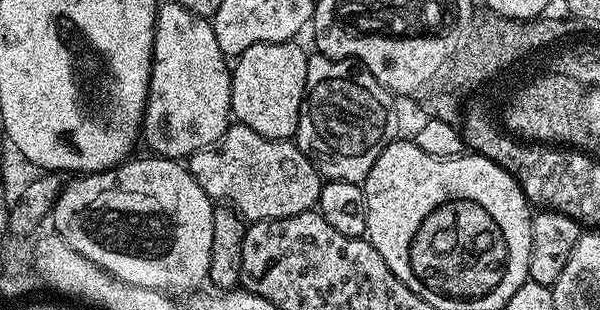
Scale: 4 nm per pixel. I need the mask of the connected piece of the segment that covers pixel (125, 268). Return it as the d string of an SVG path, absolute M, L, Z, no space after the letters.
M149 157L153 159L137 158L130 158L128 161L107 171L81 173L76 177L70 178L73 180L66 187L64 184L60 188L53 205L51 219L54 219L61 226L58 227L59 234L67 241L67 245L71 245L71 249L75 249L80 255L87 257L95 265L102 267L108 275L113 275L116 279L124 281L124 283L139 285L140 287L166 293L174 293L173 291L196 292L202 286L200 283L204 284L209 278L209 266L211 265L211 221L213 220L214 200L209 198L209 194L202 189L199 181L195 181L195 177L190 173L188 166L184 162L164 157Z

